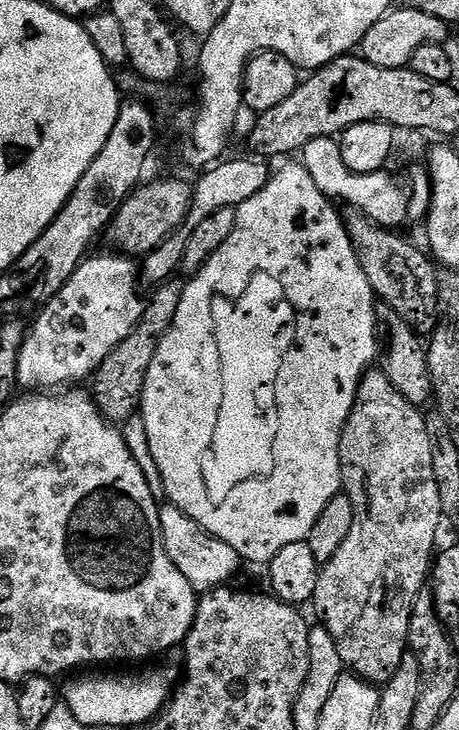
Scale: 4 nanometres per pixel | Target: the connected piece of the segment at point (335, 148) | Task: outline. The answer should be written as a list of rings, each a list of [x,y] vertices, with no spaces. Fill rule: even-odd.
[[[335,137],[312,139],[302,149],[300,158],[315,186],[322,190],[324,196],[339,203],[348,203],[349,207],[384,227],[398,228],[405,222],[408,216],[408,196],[401,186],[387,171],[366,175],[352,172],[346,162],[342,162],[340,143]]]

